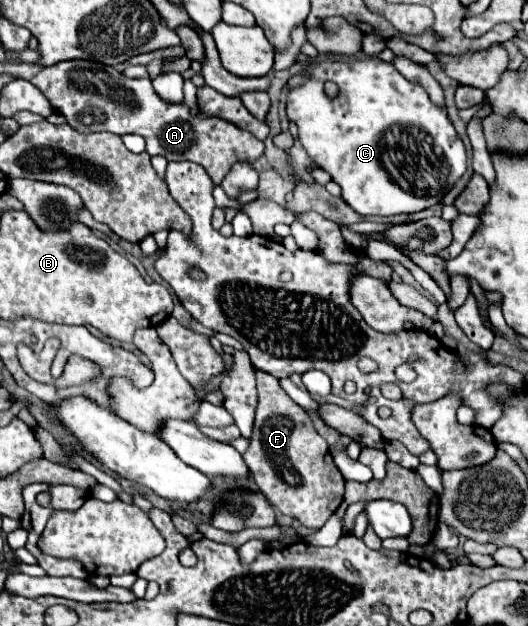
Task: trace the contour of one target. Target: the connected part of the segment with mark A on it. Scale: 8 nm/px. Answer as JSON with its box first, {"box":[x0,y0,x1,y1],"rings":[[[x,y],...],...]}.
{"box":[30,59,264,185],"rings":[[[74,59],[74,61],[62,61],[52,67],[46,67],[40,71],[36,77],[30,79],[32,85],[36,85],[50,101],[56,113],[64,115],[68,125],[82,131],[112,131],[116,135],[126,135],[126,133],[136,133],[146,139],[146,151],[150,155],[164,155],[168,161],[194,161],[206,169],[214,185],[220,185],[222,179],[228,175],[234,163],[238,161],[248,161],[254,163],[262,153],[264,153],[264,143],[252,137],[248,131],[238,129],[236,125],[216,119],[216,117],[204,117],[204,115],[190,115],[188,107],[184,103],[180,105],[168,105],[160,101],[156,91],[152,89],[150,79],[126,79],[120,71],[108,65],[100,65],[96,61],[86,61],[86,59]]]}

